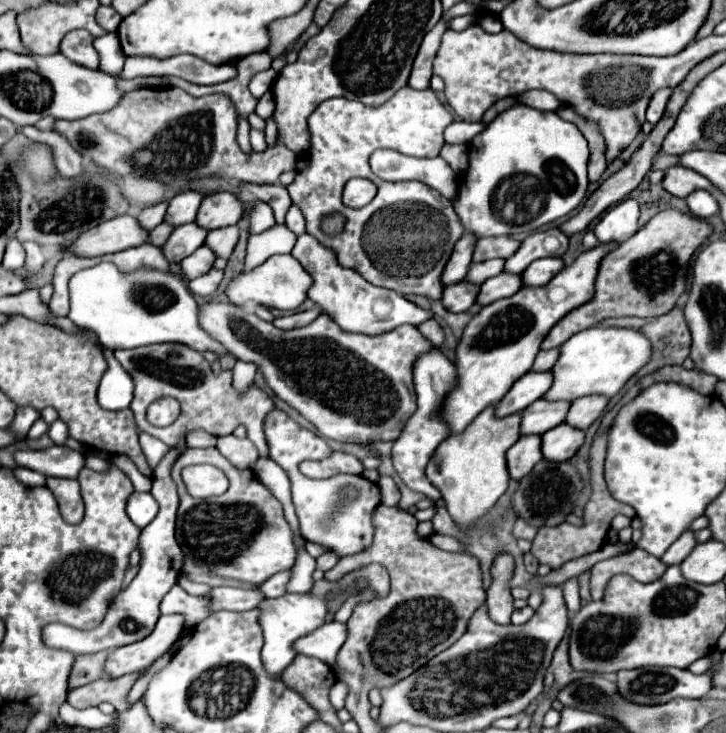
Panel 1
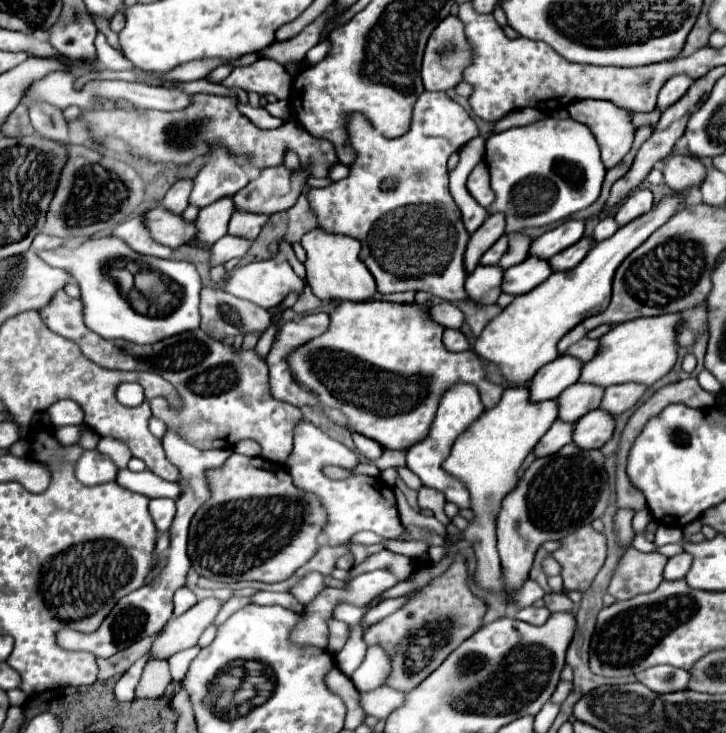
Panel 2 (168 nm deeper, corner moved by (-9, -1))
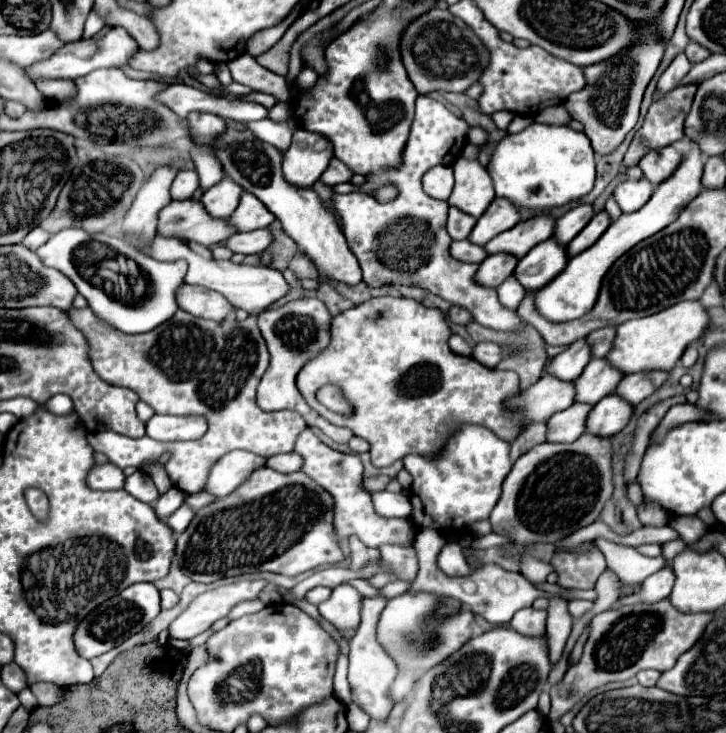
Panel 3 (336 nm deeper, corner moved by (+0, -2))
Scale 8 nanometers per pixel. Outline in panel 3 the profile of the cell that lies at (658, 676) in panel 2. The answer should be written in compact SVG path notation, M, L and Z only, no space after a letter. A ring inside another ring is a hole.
M654 669L640 671L640 673L636 675L636 679L638 679L638 683L640 683L642 687L654 687L656 681L658 681L658 677L660 677L660 671L654 671Z

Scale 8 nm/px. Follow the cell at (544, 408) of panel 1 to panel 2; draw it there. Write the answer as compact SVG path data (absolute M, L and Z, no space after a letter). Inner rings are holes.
M577 382L563 390L563 394L557 398L559 402L559 420L575 422L587 412L599 408L599 402L603 398L601 386L587 386L585 382Z

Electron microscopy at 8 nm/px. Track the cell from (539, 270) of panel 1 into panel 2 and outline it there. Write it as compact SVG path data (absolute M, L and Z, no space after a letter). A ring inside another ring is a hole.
M581 238L575 246L571 246L571 248L563 250L563 252L555 254L555 256L549 260L549 264L551 264L551 268L553 268L555 272L571 270L571 268L575 268L575 266L585 258L585 254L591 250L591 246L593 246L593 240L591 240L591 238Z

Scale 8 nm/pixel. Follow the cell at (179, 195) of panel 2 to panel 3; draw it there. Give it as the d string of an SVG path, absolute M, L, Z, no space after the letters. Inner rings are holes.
M178 171L172 187L170 187L170 195L172 199L190 199L192 193L198 189L198 175L196 171Z

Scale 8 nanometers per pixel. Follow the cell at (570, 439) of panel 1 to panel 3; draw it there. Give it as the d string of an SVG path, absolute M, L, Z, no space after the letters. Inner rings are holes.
M608 395L598 401L586 417L586 433L592 433L596 437L612 437L628 423L630 415L630 405L626 405L616 395Z

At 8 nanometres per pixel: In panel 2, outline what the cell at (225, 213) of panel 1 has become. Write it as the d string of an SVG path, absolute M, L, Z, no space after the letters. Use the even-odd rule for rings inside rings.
M285 164L265 168L257 180L249 182L233 196L235 206L239 210L251 210L257 214L275 214L289 210L305 190L307 178L309 174L305 172L305 168L299 168L297 172L289 170Z

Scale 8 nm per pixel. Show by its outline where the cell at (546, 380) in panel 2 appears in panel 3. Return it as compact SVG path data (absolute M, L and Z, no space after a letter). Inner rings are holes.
M574 341L566 351L558 353L550 359L546 365L546 373L554 375L560 381L574 381L590 361L590 349L586 347L586 341Z

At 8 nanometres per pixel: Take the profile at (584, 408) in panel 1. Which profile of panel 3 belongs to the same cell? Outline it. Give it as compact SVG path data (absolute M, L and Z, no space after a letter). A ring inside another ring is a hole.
M646 371L642 375L626 375L614 389L614 395L618 395L620 399L624 399L630 405L638 405L642 399L652 395L664 383L666 377L668 377L668 373L662 375L662 371Z

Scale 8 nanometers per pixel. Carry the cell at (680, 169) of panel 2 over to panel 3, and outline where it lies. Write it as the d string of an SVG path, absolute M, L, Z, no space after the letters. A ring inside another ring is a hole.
M662 147L658 151L650 151L648 155L644 155L640 159L640 169L644 171L644 177L654 183L660 185L662 181L666 181L682 163L682 155L674 149L674 147Z

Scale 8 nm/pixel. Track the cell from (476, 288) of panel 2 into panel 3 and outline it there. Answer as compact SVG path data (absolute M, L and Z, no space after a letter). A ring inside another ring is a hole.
M498 253L498 255L488 255L478 271L476 271L476 283L488 289L498 289L498 285L512 275L514 267L516 267L518 259L506 255L506 253Z

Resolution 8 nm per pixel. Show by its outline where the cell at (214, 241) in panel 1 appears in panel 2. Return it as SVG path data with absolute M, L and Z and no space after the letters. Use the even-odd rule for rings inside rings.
M235 210L235 214L231 216L231 222L229 222L229 234L253 240L259 236L259 230L265 226L267 218L269 216L265 216L265 214Z

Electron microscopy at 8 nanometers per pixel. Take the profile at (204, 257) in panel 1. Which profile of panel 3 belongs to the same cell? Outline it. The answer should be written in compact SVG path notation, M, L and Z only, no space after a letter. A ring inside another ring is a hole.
M258 229L258 231L250 231L250 233L234 233L232 237L228 237L224 241L224 247L228 247L232 253L250 255L250 253L262 253L270 241L272 241L270 231Z

